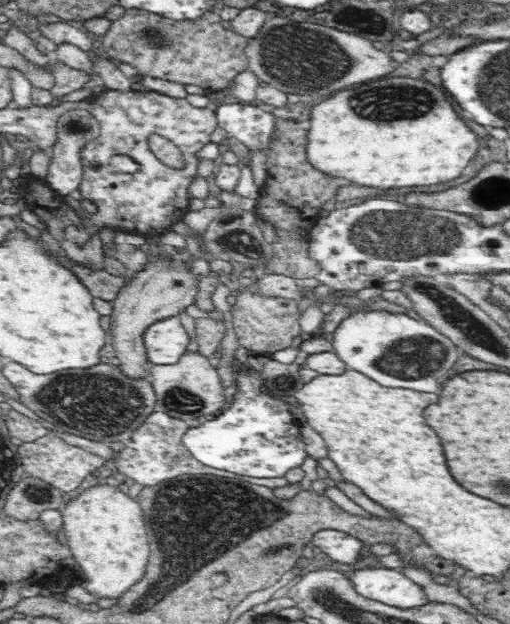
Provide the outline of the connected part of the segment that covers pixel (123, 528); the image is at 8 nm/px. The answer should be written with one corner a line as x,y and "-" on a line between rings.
91,484
69,500
62,514
63,534
75,563
85,574
85,589
98,598
119,598
145,576
150,545
141,506
119,488

